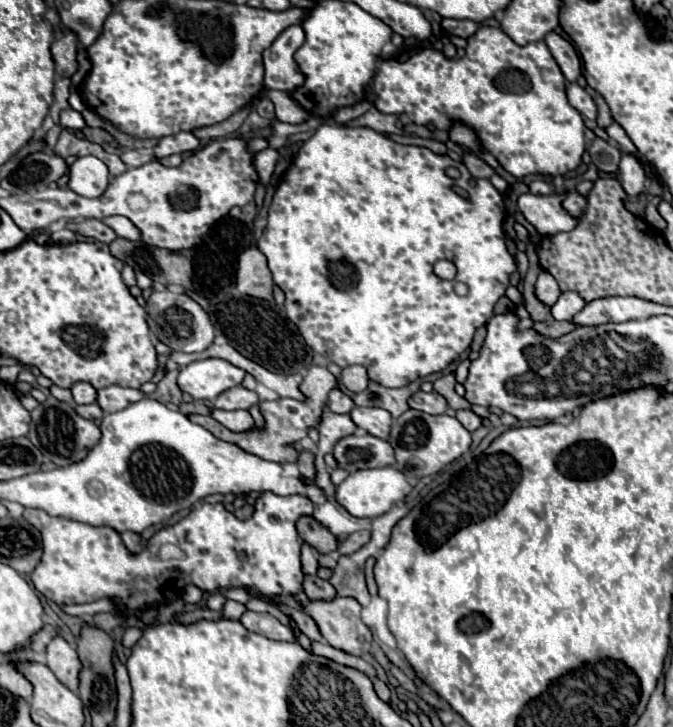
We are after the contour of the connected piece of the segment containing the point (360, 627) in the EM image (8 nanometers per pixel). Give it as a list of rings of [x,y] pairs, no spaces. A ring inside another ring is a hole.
[[[336,596],[334,600],[308,600],[302,610],[318,624],[324,640],[354,656],[370,652],[372,634],[360,620],[360,604],[354,598]]]

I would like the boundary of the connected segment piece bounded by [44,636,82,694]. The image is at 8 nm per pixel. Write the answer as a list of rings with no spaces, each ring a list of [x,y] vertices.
[[[54,636],[52,642],[46,646],[44,662],[64,686],[78,694],[78,674],[82,664],[78,660],[76,650],[62,636]]]

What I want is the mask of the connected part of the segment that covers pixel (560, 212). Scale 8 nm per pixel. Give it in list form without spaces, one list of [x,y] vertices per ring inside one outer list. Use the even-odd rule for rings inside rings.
[[[522,194],[518,198],[518,208],[524,218],[538,230],[542,236],[552,236],[556,232],[572,230],[578,224],[578,218],[572,218],[562,208],[562,196],[536,196],[536,194]]]

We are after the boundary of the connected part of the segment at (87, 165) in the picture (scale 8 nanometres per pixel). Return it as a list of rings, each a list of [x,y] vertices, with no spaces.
[[[84,156],[78,158],[70,168],[68,168],[68,188],[74,190],[76,194],[96,198],[100,196],[110,182],[108,168],[102,160],[96,156]]]

